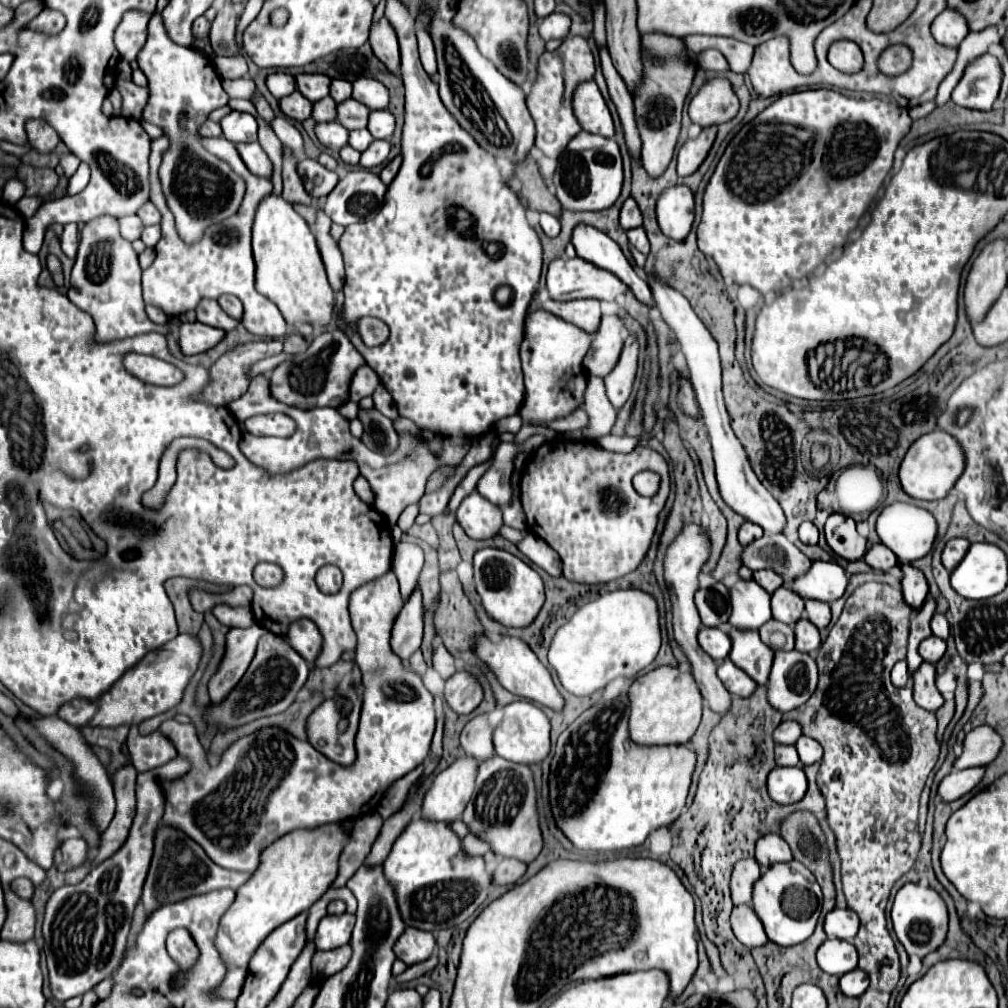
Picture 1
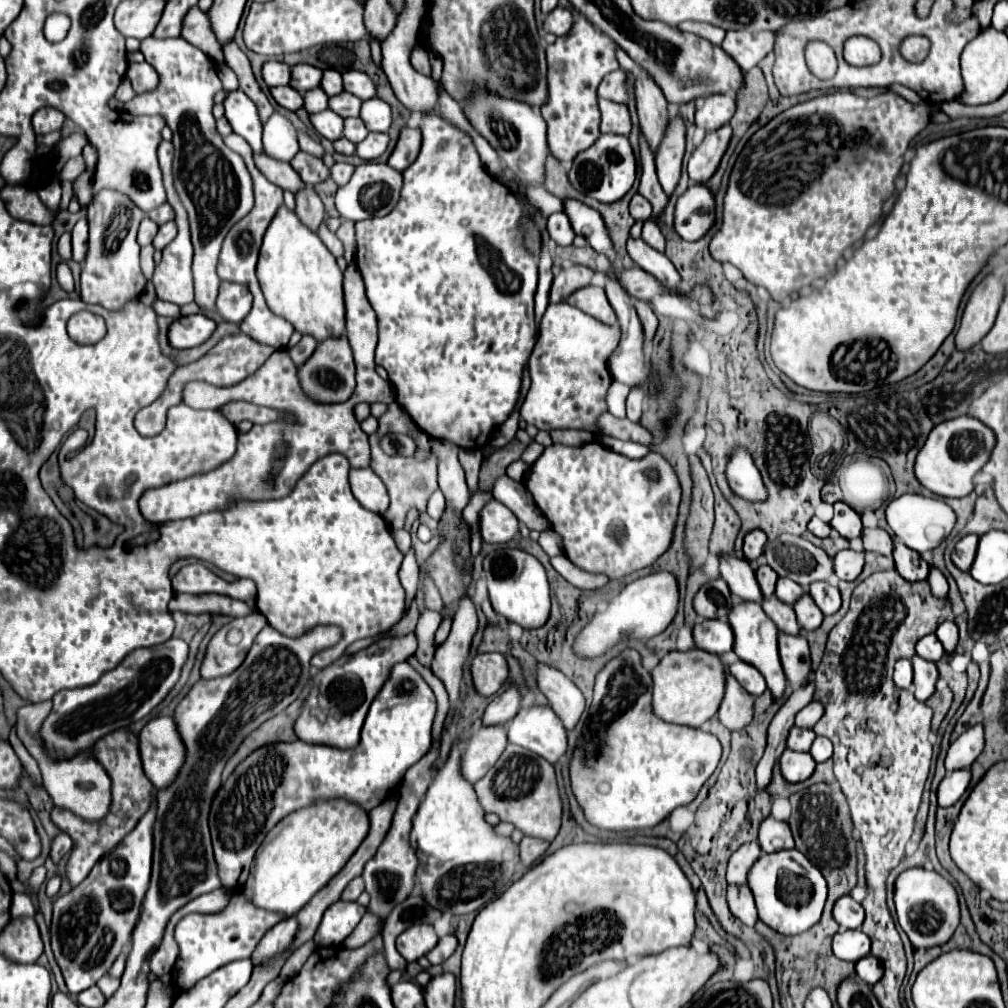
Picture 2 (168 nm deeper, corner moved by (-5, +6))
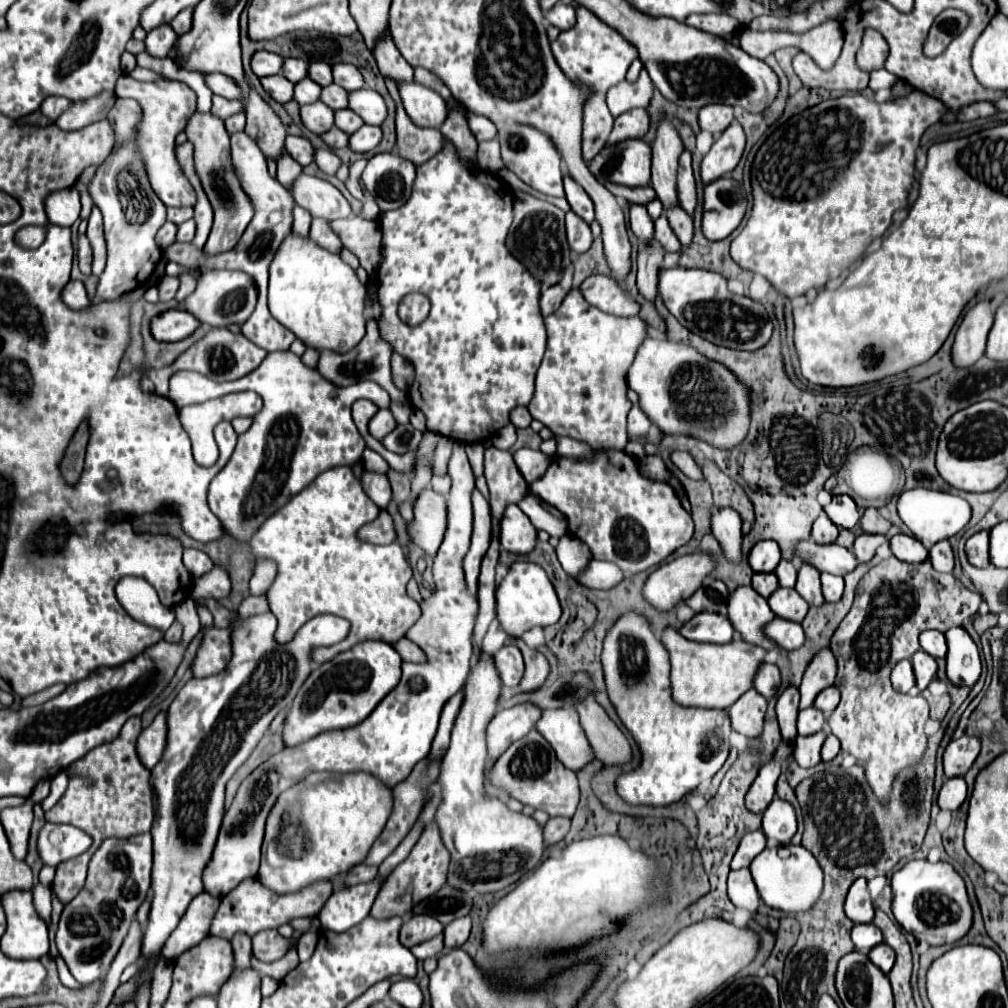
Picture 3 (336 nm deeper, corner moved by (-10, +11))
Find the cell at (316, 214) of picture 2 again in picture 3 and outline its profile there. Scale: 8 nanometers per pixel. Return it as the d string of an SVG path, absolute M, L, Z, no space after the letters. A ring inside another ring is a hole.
M313 218L313 224L311 224L311 232L309 232L309 238L319 244L321 248L325 250L331 250L333 254L339 254L343 244L339 242L339 238L333 234L333 230L329 228L329 222L327 220L321 220L321 218Z

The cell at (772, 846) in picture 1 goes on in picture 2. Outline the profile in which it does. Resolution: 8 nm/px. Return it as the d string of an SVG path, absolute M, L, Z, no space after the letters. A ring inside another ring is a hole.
M774 817L764 819L760 825L760 847L764 853L794 849L794 839L788 823L776 821Z

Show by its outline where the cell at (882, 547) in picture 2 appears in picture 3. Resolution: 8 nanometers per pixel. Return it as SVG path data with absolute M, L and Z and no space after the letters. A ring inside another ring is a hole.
M865 508L859 524L869 534L887 534L891 528L891 524L879 514L877 508Z

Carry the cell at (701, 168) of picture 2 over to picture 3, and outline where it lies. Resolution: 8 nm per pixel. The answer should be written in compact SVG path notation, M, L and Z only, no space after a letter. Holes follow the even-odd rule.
M737 120L717 136L715 144L711 146L709 154L701 162L701 178L705 184L729 176L733 168L739 164L745 150L745 132Z

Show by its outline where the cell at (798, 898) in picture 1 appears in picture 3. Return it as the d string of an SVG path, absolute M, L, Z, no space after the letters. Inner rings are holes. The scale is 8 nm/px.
M787 844L787 848L791 852L789 858L779 858L777 848L765 848L751 862L751 874L753 874L755 886L759 890L759 896L767 906L797 914L797 912L809 910L817 902L817 898L823 890L823 872L821 872L821 866L817 864L817 860L813 858L813 854L807 852L803 846Z

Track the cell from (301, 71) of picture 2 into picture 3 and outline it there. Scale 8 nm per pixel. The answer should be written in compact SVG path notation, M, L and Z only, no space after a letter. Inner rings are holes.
M287 58L283 60L283 70L281 74L289 80L289 82L299 82L303 78L307 78L307 62L305 60L297 60L297 58Z

